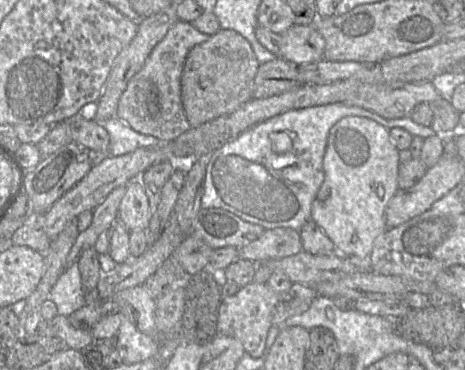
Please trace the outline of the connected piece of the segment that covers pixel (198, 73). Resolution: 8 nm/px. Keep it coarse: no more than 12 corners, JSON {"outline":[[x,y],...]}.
{"outline":[[220,28],[191,48],[181,76],[189,125],[251,100],[251,44]]}

